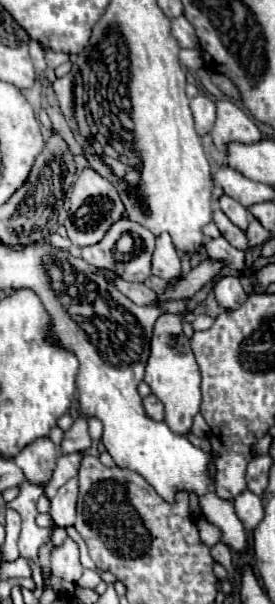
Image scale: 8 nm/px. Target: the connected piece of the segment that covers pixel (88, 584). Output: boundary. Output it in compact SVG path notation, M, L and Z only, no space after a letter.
M85 570L83 576L79 578L77 586L81 586L81 588L95 588L99 582L101 582L101 576L95 570Z

